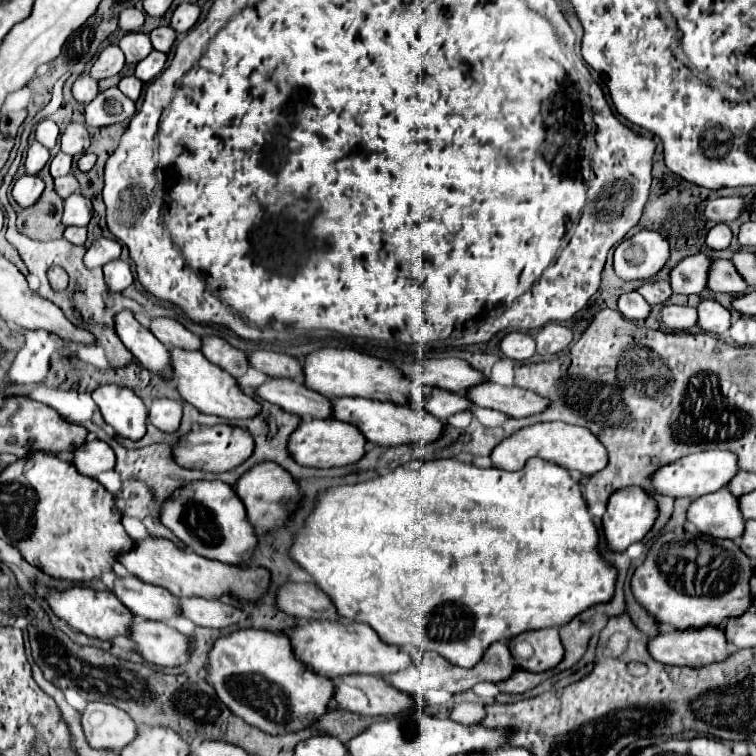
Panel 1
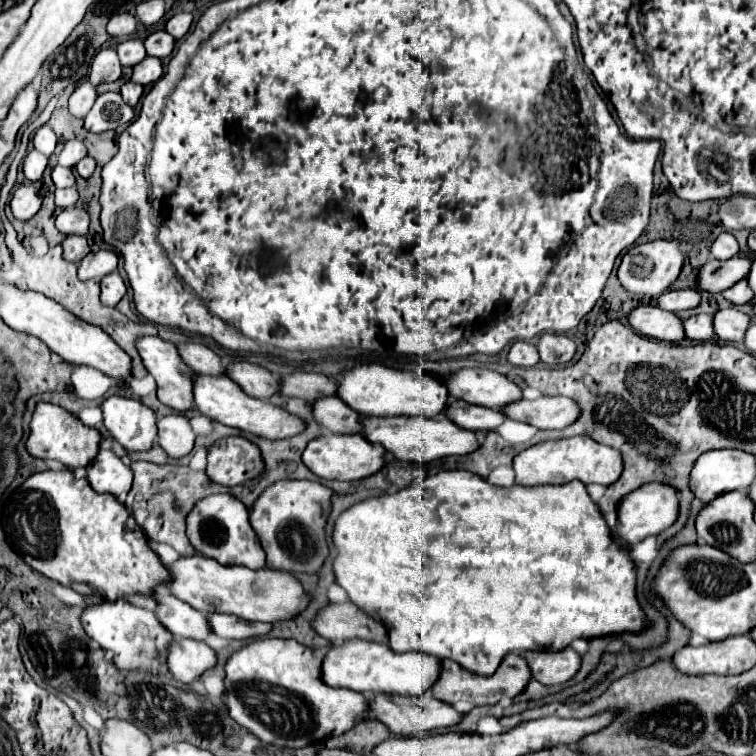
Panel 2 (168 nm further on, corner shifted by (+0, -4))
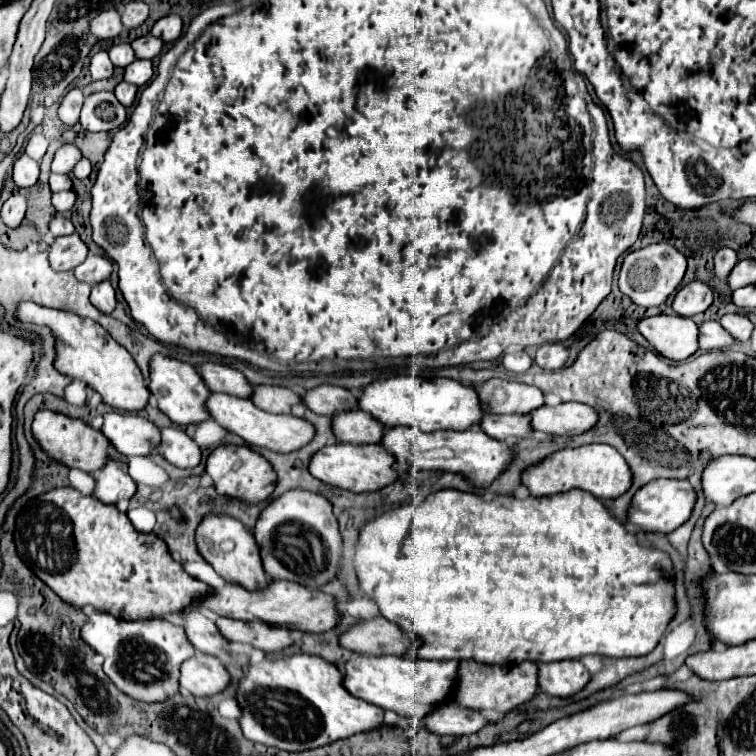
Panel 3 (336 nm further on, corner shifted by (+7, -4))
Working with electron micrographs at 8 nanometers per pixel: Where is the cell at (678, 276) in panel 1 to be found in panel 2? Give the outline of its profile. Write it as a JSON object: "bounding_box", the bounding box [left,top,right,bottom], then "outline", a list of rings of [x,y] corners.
{"bounding_box":[699,258,751,292],"outline":[[[731,258],[727,262],[709,260],[699,274],[699,288],[707,292],[723,292],[735,282],[745,280],[751,272],[751,258]]]}

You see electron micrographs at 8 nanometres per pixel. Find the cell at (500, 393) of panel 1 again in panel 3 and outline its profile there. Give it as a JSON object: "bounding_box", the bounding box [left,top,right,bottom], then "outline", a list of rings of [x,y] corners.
{"bounding_box":[530,402,596,436],"outline":[[[562,402],[558,406],[544,404],[530,412],[530,420],[534,430],[552,436],[562,436],[562,434],[572,436],[590,430],[596,424],[596,410],[580,402]]]}

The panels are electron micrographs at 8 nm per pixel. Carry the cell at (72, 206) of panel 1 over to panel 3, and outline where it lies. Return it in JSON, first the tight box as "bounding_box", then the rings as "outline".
{"bounding_box":[50,216,74,236],"outline":[[[54,216],[50,222],[50,232],[54,236],[68,236],[68,234],[74,234],[74,224],[64,216]]]}

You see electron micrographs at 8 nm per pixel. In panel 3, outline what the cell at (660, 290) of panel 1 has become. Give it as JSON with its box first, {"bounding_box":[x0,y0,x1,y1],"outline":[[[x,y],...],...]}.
{"bounding_box":[672,282,712,316],"outline":[[[690,282],[674,296],[672,310],[678,316],[694,316],[712,304],[712,290],[704,282]]]}

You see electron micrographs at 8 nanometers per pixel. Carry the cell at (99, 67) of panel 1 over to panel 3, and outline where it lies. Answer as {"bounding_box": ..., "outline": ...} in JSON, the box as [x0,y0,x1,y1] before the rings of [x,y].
{"bounding_box":[90,50,114,80],"outline":[[[100,50],[100,52],[96,52],[92,56],[92,60],[90,60],[90,76],[92,76],[92,80],[110,78],[112,70],[114,70],[114,64],[110,62],[106,50]]]}

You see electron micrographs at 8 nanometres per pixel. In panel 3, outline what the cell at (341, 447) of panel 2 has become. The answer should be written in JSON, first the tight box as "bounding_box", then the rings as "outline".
{"bounding_box":[310,444,396,492],"outline":[[[332,444],[318,450],[310,460],[310,474],[326,484],[352,490],[352,492],[370,492],[380,490],[386,484],[396,480],[396,472],[392,470],[394,456],[388,454],[380,444]]]}

